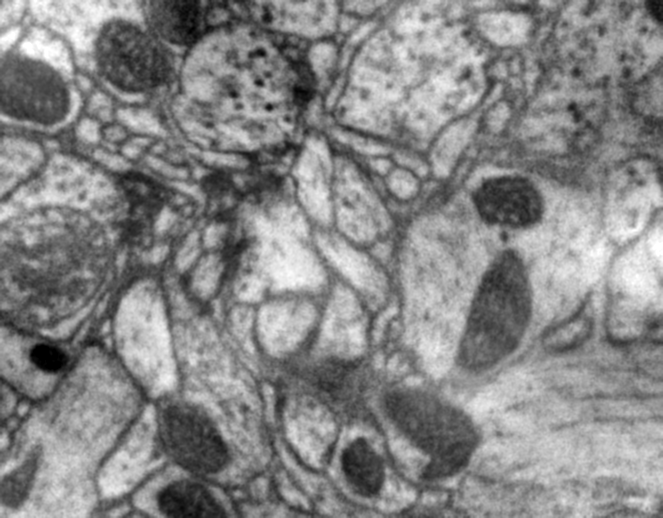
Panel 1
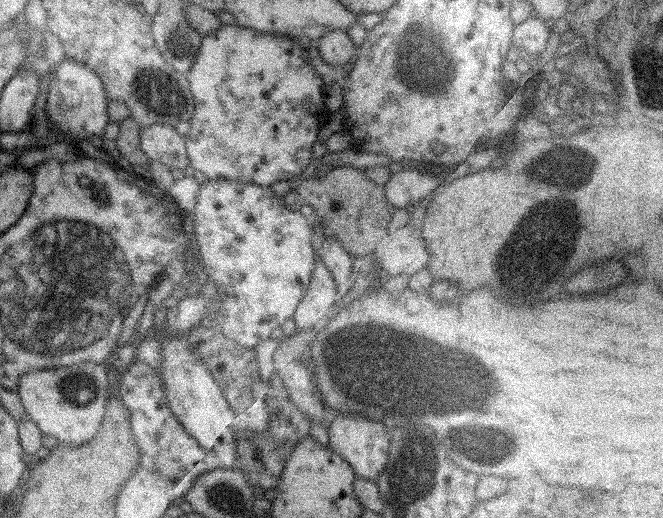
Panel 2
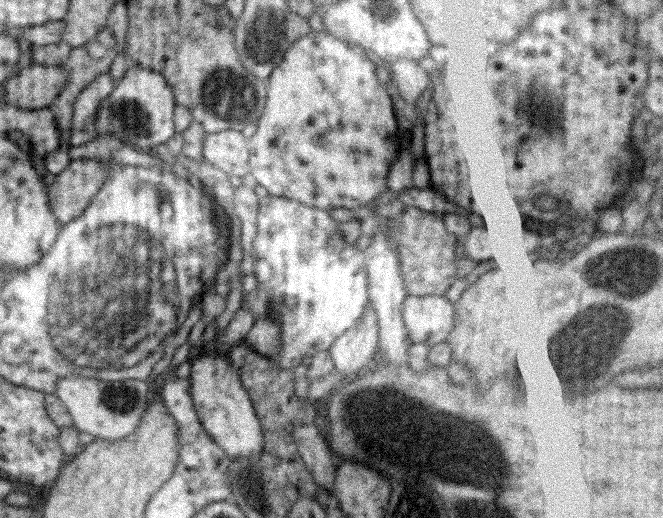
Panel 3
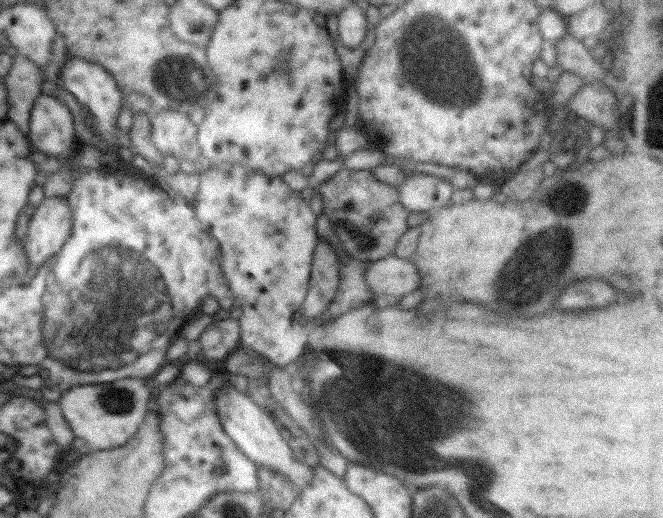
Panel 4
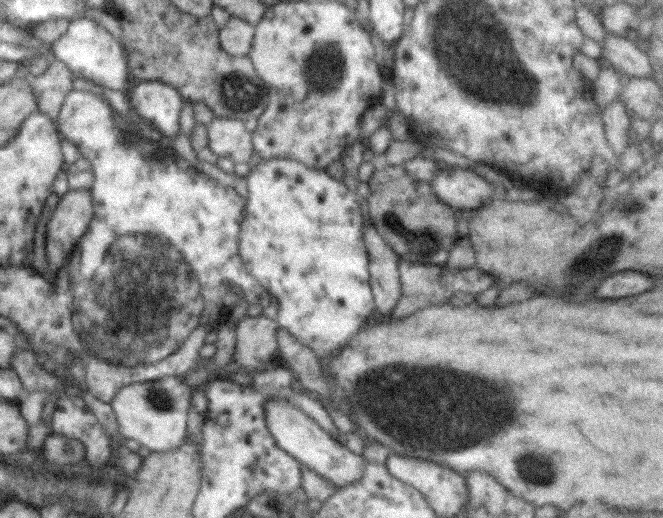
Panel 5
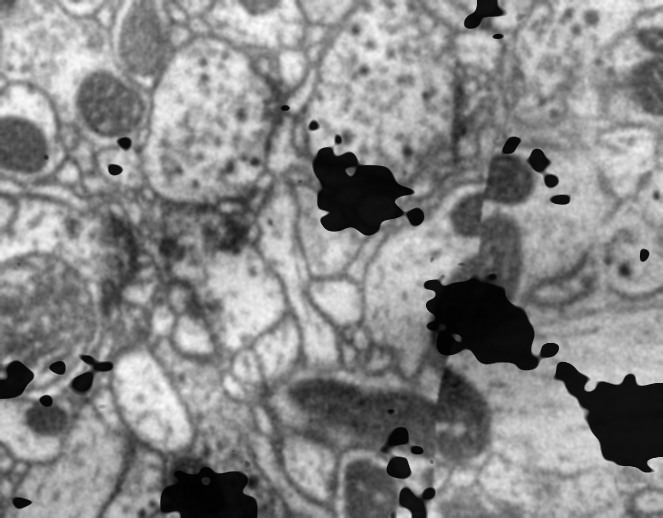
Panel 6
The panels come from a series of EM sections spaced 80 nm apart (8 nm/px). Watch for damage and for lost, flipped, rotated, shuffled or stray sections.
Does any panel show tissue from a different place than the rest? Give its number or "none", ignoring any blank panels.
none

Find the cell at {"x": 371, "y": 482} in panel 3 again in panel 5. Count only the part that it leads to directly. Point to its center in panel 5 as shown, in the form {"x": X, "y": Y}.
{"x": 444, "y": 490}

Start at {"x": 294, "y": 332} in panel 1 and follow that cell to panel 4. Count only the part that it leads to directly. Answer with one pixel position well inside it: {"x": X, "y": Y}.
{"x": 324, "y": 285}

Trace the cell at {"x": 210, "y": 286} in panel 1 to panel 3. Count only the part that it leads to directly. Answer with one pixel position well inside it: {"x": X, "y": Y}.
{"x": 264, "y": 337}

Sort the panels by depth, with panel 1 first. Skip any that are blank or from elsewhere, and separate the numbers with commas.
1, 6, 3, 2, 4, 5

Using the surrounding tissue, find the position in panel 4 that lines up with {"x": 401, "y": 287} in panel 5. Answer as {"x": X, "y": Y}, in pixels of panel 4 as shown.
{"x": 337, "y": 280}

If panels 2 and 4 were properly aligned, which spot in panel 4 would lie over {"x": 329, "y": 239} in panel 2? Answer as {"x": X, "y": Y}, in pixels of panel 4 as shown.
{"x": 337, "y": 241}

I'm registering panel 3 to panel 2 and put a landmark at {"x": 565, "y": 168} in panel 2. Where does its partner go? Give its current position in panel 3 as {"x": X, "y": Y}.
{"x": 636, "y": 273}

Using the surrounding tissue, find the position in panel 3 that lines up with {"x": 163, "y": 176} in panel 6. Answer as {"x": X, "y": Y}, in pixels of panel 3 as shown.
{"x": 269, "y": 171}

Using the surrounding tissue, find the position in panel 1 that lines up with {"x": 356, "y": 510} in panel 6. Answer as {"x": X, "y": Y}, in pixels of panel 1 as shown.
{"x": 346, "y": 490}

